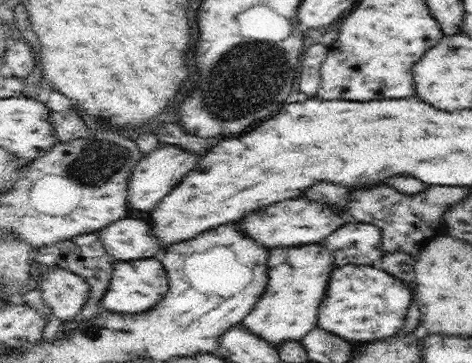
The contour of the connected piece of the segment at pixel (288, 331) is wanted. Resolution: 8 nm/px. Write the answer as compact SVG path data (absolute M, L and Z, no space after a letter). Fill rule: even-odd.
M324 243L275 248L271 255L271 292L267 290L242 324L277 346L291 340L301 342L319 326L319 308L329 290L331 274L335 270L333 264L335 252Z

